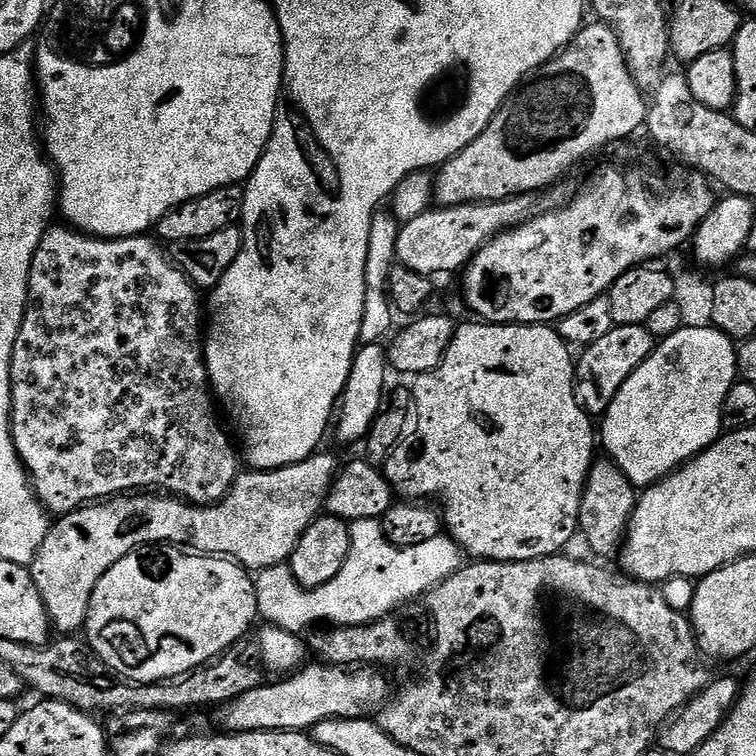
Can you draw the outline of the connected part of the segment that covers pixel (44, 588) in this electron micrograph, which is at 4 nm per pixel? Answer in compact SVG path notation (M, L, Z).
M324 450L317 451L310 458L306 458L297 464L290 466L282 466L281 468L266 468L263 470L244 470L237 475L236 480L232 484L227 494L222 497L216 504L190 504L186 500L179 499L171 494L125 494L122 496L113 496L109 499L91 504L85 504L83 508L76 508L72 512L67 512L65 516L59 517L49 527L46 538L42 542L42 546L38 546L36 556L33 558L30 571L32 581L38 590L38 594L42 598L42 602L48 611L48 619L51 627L56 628L60 634L76 634L76 632L85 627L88 623L88 607L90 606L90 598L94 594L94 590L98 586L98 582L102 578L102 574L106 574L106 570L110 570L110 566L114 566L114 562L118 562L122 558L126 558L126 554L130 554L135 548L143 548L145 546L183 546L185 549L191 550L196 554L207 554L209 556L223 556L227 559L234 560L242 567L249 570L259 570L269 568L275 564L282 564L292 559L292 552L298 546L298 542L302 538L302 534L306 534L308 527L316 521L317 518L325 511L328 503L328 491L332 489L332 484L336 481L338 471L338 463L332 456L327 456Z

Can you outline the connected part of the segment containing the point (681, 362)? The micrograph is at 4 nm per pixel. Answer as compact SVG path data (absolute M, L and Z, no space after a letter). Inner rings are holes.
M685 326L677 330L674 334L670 334L666 339L659 341L653 347L650 358L646 358L646 362L642 362L642 366L638 366L638 370L634 370L634 374L630 374L630 378L626 378L626 382L622 382L622 390L618 390L618 394L614 398L614 402L610 402L610 406L604 411L602 419L598 424L598 436L602 441L602 448L606 451L607 459L613 460L620 467L622 472L626 474L626 478L630 478L630 482L637 490L643 490L656 484L664 477L681 468L689 460L693 460L699 452L705 452L715 440L720 439L722 435L722 406L726 402L726 394L730 394L730 386L737 383L738 380L738 348L732 339L726 334L722 334L717 328L710 327L706 329L698 329L695 326Z

